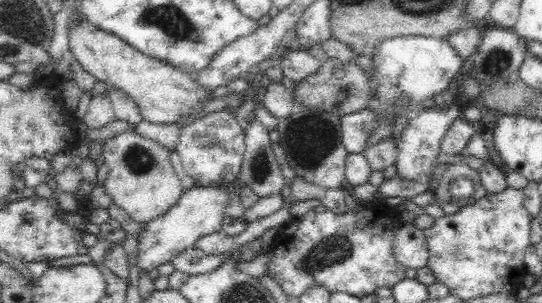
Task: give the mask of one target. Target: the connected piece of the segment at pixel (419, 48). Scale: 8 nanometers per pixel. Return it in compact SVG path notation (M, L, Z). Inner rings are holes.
M397 36L383 39L372 59L373 69L366 74L375 84L377 96L373 98L375 102L369 106L369 110L376 112L377 118L381 112L397 105L399 97L419 103L433 97L438 98L447 90L464 61L447 40L431 36Z

